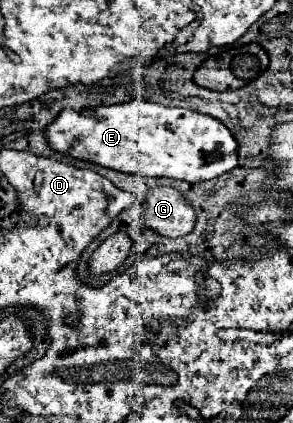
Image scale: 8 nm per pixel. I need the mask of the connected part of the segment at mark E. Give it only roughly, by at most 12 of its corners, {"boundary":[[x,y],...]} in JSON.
{"boundary":[[145,100],[63,110],[53,150],[141,176],[213,180],[237,142]]}

